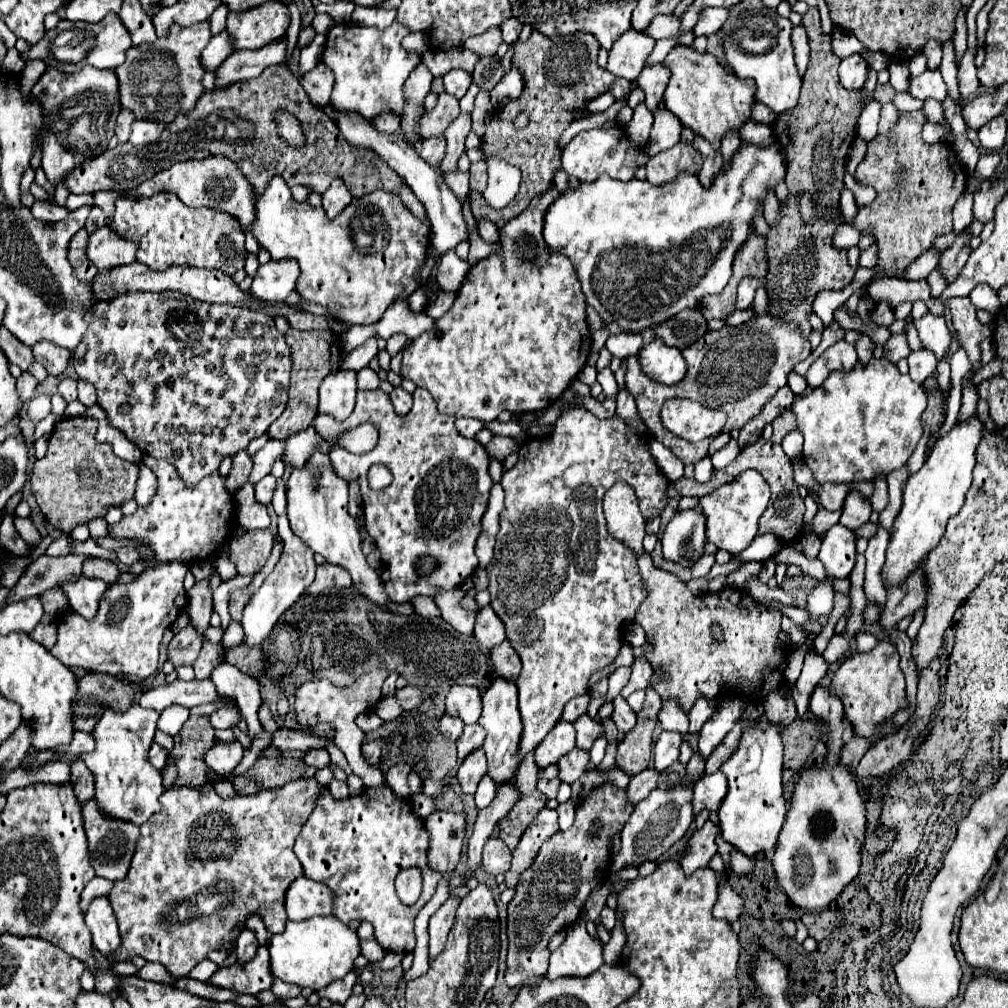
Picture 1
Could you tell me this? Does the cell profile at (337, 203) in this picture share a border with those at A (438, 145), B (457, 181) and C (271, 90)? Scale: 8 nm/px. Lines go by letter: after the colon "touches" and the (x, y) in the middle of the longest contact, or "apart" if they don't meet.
A: apart
B: apart
C: touches (344, 184)

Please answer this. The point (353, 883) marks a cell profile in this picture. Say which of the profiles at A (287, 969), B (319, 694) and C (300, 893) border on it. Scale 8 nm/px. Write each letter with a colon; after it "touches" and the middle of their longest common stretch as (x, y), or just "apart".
A: touches (339, 920)
B: touches (375, 785)
C: touches (325, 887)

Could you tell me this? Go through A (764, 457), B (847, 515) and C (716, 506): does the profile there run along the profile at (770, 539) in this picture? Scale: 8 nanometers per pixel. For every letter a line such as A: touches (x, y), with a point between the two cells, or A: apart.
A: touches (774, 534)
B: apart
C: touches (747, 548)

